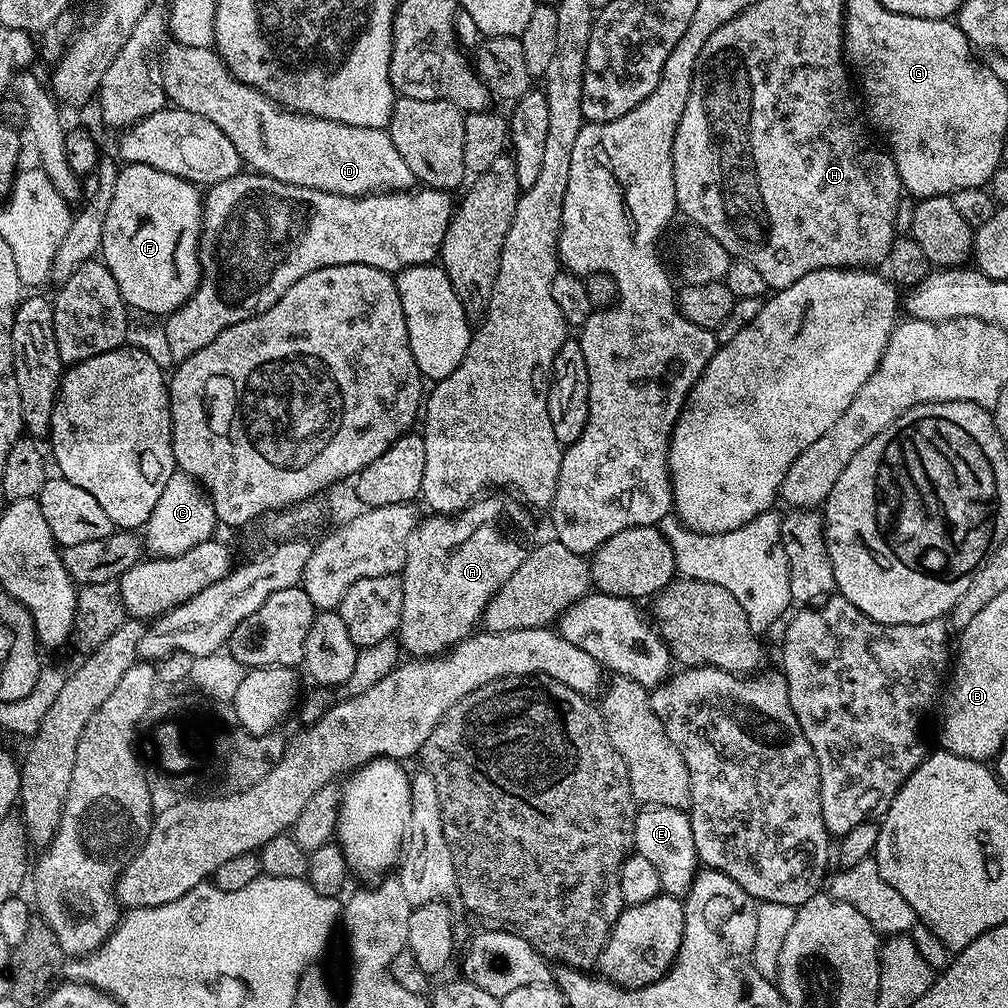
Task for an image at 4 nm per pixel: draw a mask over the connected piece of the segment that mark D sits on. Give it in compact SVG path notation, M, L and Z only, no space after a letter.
M168 42L158 56L158 79L165 97L175 107L190 110L201 118L210 118L238 150L241 161L251 171L269 176L278 182L302 186L310 190L322 190L343 196L371 196L386 192L406 192L417 183L416 175L406 166L406 158L398 154L398 146L389 138L384 128L350 126L333 120L323 120L317 116L303 116L300 112L289 112L272 101L265 92L259 92L229 70L212 48L199 48Z

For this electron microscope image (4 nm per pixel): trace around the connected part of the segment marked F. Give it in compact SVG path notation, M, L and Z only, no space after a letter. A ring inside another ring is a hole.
M124 164L118 174L118 182L114 182L114 198L110 202L110 210L106 210L106 226L102 230L100 252L102 262L114 274L114 282L118 282L118 290L122 294L129 309L145 312L148 316L166 318L174 310L178 310L189 300L200 286L200 224L204 220L204 202L202 192L197 185L188 180L179 180L174 174L166 174L162 170L154 170L145 164Z

